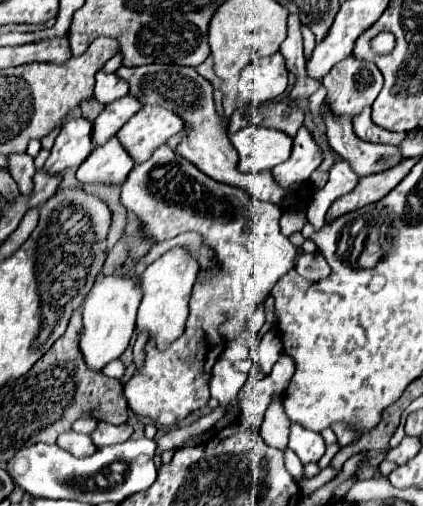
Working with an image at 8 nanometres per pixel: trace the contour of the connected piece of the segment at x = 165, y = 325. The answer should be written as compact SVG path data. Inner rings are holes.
M174 247L160 259L156 259L152 265L148 265L142 273L140 287L144 297L138 309L136 331L148 331L148 335L156 339L158 349L166 349L170 345L170 337L180 337L184 333L188 319L188 301L192 295L192 285L196 281L198 269L198 261L188 253L186 247Z

